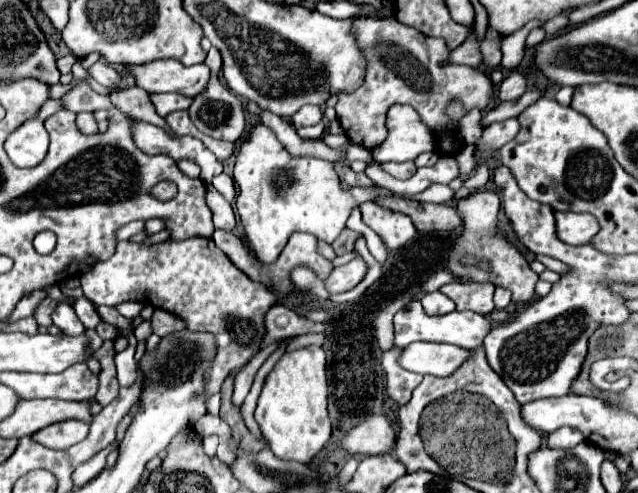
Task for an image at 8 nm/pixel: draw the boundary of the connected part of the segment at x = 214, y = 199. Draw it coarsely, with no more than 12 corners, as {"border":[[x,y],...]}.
{"border":[[210,184],[206,204],[214,214],[214,228],[232,232],[232,206]]}

